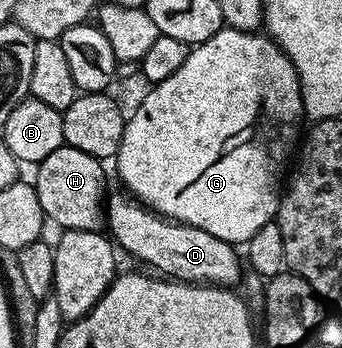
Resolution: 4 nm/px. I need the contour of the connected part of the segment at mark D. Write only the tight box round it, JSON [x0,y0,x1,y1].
[104,195,244,286]

